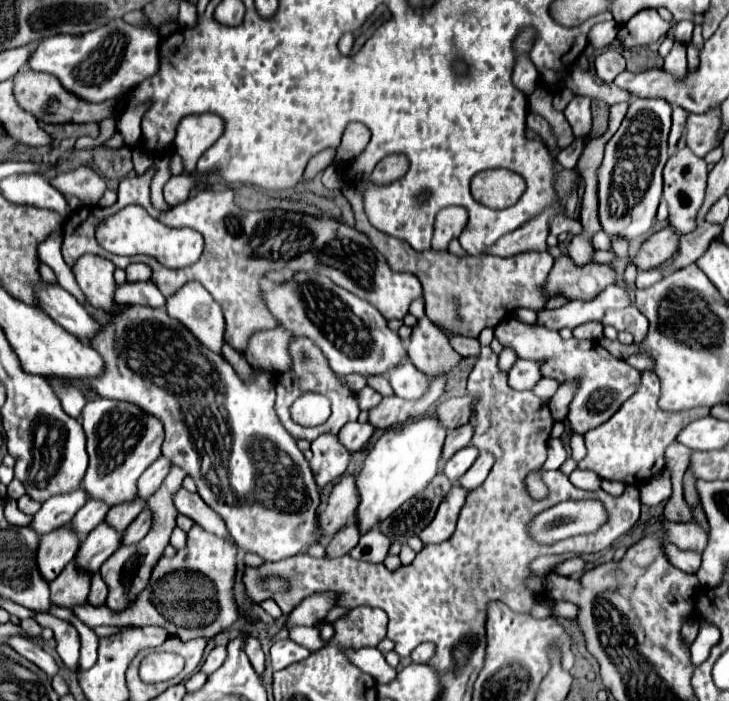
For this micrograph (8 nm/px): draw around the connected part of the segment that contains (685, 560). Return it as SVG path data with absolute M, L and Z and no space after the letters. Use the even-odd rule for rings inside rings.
M668 543L666 553L670 557L670 563L686 573L696 573L700 569L700 555L692 551L680 551L676 545Z

